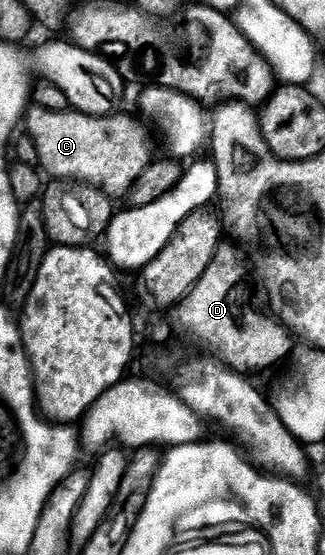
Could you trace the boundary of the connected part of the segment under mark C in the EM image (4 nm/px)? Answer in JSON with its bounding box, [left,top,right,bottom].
[26,106,153,197]

